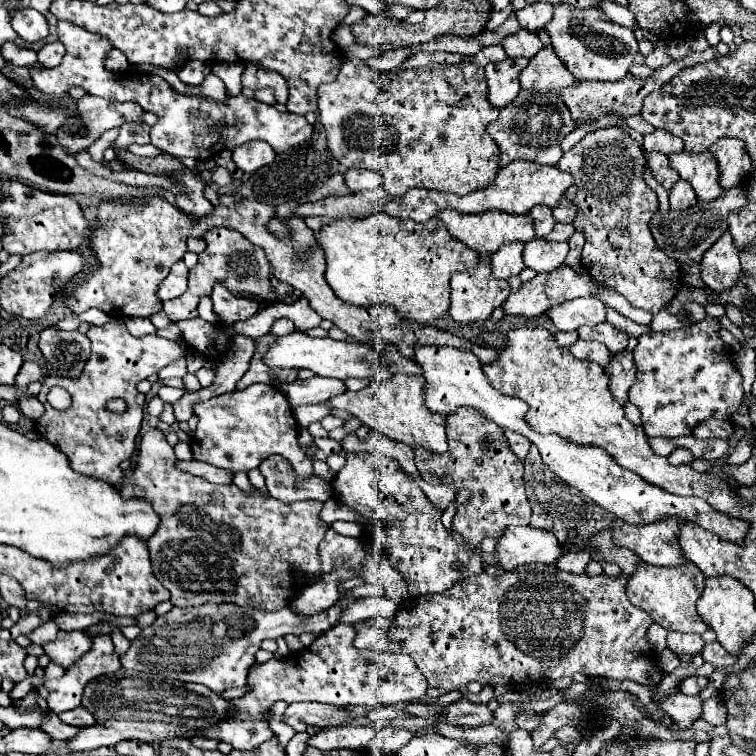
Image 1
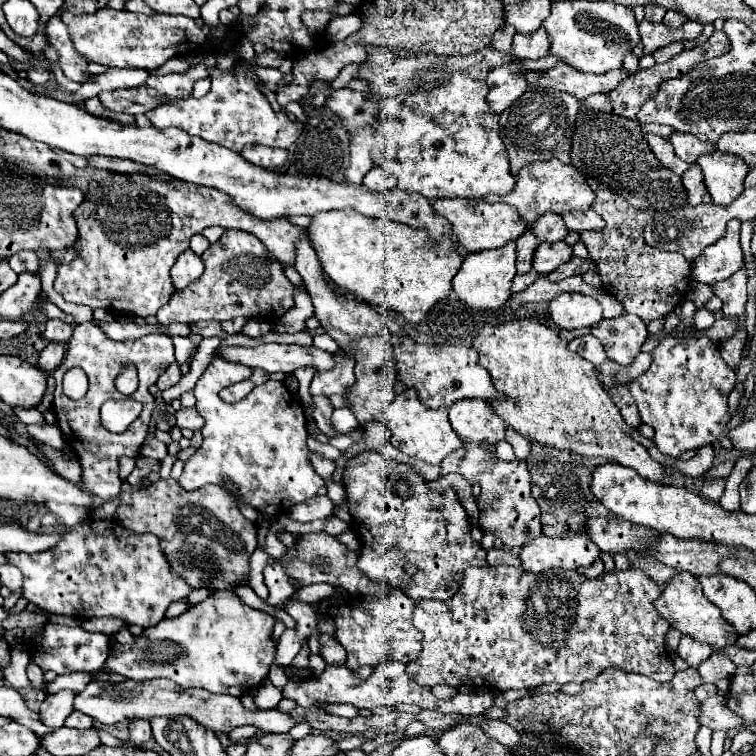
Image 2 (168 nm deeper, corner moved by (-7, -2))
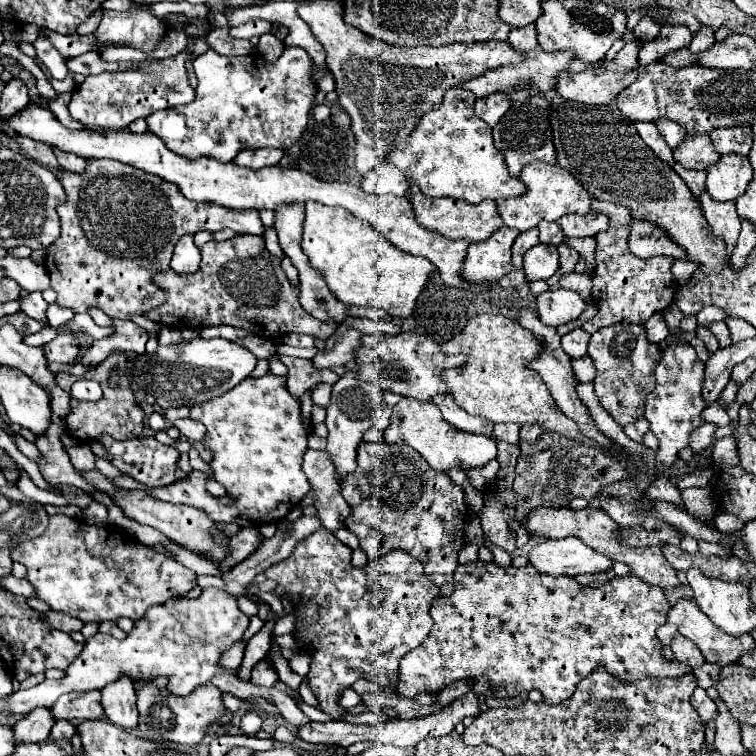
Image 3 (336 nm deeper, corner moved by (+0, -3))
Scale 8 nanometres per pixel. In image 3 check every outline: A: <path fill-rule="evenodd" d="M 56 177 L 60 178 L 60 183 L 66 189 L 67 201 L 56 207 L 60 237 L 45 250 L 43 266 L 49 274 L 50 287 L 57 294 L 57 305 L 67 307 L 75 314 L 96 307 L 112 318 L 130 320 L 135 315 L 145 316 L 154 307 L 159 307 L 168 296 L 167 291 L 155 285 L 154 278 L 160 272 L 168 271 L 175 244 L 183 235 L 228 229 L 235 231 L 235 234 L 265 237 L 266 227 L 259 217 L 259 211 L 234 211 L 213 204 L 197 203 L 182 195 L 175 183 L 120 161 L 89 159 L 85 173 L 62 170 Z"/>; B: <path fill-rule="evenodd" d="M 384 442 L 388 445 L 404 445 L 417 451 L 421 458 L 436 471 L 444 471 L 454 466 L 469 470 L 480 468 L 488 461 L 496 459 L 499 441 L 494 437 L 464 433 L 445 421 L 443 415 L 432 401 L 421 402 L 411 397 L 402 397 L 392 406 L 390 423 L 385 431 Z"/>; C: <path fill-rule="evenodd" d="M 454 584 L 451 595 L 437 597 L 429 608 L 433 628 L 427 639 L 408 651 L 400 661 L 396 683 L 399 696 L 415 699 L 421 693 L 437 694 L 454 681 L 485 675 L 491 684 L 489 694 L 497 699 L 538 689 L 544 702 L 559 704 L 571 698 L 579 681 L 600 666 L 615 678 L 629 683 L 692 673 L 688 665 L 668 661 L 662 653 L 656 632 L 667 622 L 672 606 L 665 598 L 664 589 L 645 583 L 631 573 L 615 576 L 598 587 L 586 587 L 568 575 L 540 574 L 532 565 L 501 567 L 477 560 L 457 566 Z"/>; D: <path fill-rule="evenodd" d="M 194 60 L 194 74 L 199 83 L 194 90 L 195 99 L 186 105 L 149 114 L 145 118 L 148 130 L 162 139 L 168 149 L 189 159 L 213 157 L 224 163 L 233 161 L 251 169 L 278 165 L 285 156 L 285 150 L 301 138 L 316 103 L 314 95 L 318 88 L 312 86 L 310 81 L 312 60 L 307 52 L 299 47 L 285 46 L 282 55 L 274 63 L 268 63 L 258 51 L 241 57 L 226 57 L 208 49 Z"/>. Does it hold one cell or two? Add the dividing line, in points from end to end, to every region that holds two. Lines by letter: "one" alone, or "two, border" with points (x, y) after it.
A: one
B: one
C: one
D: two, border (283, 152), (279, 148), (274, 147), (245, 148), (233, 160)

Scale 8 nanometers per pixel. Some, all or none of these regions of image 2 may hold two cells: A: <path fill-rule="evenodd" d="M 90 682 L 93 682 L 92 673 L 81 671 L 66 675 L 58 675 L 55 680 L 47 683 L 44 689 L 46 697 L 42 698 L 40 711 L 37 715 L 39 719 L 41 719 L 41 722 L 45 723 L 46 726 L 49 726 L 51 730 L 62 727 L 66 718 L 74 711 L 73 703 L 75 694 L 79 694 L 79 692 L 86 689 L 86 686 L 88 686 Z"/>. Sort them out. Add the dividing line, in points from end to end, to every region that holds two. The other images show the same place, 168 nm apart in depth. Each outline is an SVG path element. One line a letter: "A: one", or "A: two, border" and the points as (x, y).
A: two, border (75, 693), (70, 689), (62, 689), (46, 696)

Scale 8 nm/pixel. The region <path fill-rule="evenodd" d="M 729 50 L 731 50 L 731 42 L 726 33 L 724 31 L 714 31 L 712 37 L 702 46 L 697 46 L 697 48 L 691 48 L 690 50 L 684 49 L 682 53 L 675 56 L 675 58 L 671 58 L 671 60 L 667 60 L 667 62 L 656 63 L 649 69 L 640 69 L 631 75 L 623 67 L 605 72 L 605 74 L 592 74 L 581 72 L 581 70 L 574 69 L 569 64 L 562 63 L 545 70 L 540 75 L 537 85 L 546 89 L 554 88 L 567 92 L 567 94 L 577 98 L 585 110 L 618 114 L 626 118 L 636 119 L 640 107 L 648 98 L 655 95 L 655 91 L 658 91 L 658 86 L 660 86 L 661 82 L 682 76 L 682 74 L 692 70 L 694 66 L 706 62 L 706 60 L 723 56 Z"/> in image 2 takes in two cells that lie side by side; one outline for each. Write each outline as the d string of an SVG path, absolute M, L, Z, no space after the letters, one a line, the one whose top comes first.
M714 31L712 37L708 39L702 46L697 48L691 48L690 50L684 49L682 53L667 60L667 62L656 63L649 69L638 70L636 73L631 74L630 77L622 81L622 83L614 90L605 93L598 93L590 96L583 101L582 106L585 110L591 110L599 113L611 113L618 114L626 118L636 119L640 107L643 106L644 102L651 96L655 95L655 91L658 91L658 86L661 82L666 81L670 78L676 78L686 74L689 70L692 70L694 66L706 60L714 59L718 56L723 56L729 50L731 50L731 42L724 31Z
M559 64L545 70L538 79L538 86L567 92L582 104L586 98L598 93L605 93L617 88L622 81L630 77L626 68L617 68L605 74L592 74L574 69L569 64Z

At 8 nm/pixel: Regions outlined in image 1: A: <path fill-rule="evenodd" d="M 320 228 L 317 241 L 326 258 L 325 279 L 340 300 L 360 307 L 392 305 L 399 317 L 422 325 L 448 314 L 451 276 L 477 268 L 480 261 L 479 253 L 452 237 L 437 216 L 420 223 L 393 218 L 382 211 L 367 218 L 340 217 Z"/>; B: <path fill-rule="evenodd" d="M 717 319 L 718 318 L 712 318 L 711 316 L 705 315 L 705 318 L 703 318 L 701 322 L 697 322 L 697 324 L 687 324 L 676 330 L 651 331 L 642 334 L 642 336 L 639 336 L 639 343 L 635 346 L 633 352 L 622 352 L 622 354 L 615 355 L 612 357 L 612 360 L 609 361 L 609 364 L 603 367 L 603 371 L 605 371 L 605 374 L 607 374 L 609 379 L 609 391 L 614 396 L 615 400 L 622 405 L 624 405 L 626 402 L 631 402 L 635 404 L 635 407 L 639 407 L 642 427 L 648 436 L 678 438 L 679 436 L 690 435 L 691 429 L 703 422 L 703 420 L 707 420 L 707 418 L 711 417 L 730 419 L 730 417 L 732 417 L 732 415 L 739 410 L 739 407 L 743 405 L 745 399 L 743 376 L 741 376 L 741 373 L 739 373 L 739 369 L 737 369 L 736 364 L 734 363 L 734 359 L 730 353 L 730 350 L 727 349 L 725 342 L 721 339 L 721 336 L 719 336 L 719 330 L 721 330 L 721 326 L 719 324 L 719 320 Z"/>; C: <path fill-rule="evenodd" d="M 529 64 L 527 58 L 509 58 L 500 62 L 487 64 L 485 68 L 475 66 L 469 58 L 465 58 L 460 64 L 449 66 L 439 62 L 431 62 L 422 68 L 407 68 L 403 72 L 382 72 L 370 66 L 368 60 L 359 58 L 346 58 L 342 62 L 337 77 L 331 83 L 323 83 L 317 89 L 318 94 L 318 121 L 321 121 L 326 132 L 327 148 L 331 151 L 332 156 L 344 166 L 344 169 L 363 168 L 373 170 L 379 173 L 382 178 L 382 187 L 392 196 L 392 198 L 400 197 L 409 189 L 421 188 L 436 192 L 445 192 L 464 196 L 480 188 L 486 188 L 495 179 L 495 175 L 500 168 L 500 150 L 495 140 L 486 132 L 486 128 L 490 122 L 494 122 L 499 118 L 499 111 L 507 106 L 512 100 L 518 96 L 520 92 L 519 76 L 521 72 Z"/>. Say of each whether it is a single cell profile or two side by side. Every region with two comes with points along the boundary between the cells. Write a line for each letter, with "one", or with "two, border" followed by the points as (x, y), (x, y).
A: one
B: two, border (632, 352), (635, 378), (627, 390), (628, 401)
C: two, border (484, 69), (483, 73), (487, 87), (486, 97), (496, 107), (500, 108)

